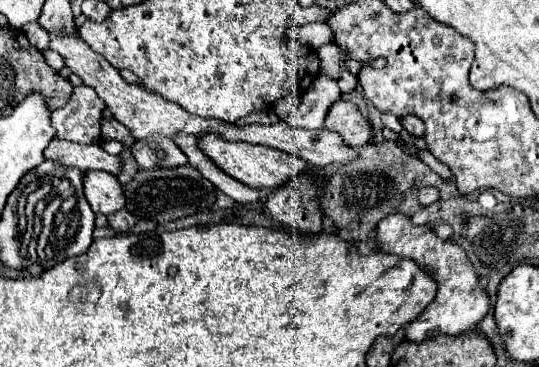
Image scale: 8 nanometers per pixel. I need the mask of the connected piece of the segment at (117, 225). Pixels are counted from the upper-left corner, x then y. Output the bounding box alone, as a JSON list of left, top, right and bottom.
[108,212,138,232]

